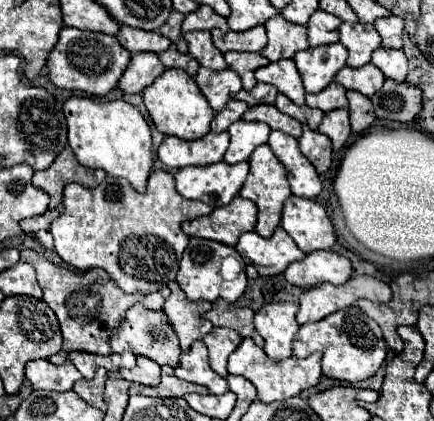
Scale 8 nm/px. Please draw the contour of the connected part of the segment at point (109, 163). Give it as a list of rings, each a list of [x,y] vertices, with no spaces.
[[[69,97],[63,105],[69,125],[69,145],[85,167],[103,169],[107,175],[125,177],[135,191],[143,193],[151,173],[151,129],[137,107],[125,101],[93,101],[87,97]]]

